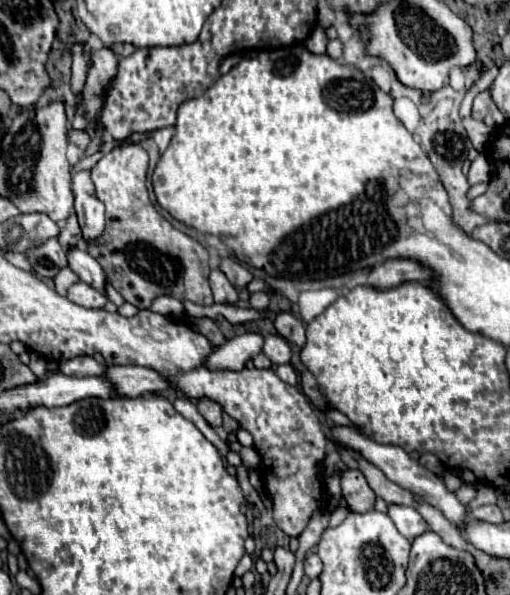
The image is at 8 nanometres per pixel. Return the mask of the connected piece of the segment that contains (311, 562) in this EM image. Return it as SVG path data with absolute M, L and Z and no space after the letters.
M309 553L307 559L305 559L305 575L309 579L315 579L315 577L319 577L321 569L323 569L323 563L321 563L319 555L317 553Z

